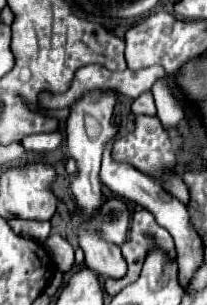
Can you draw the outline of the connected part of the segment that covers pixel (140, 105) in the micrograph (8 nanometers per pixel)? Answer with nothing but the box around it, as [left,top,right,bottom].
[132,92,156,116]

